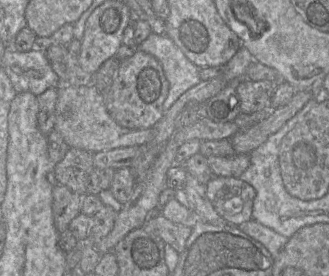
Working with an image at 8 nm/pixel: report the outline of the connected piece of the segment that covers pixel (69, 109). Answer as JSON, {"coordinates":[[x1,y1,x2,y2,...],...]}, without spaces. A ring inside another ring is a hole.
{"coordinates":[[59,84,55,105,55,126,69,148,92,154,129,146,142,146,153,138,153,128,133,130,118,125,106,109,104,93,93,84,70,86]]}

